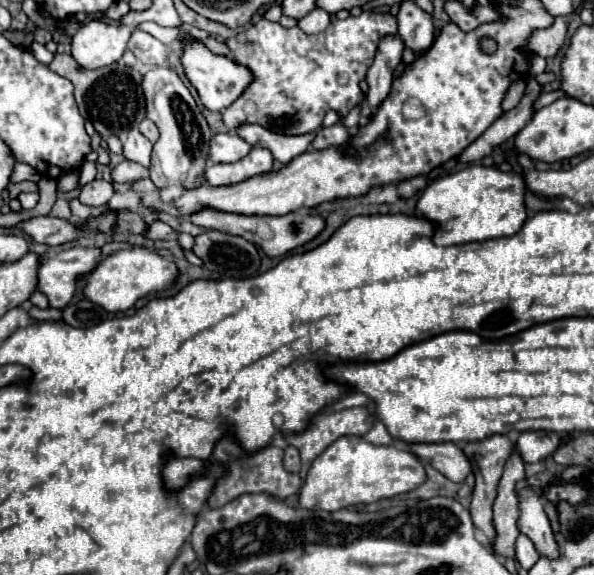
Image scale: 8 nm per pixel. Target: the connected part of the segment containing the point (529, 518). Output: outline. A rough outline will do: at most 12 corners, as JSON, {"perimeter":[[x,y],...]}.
{"perimeter":[[520,491],[520,533],[542,557],[558,559],[540,495]]}

